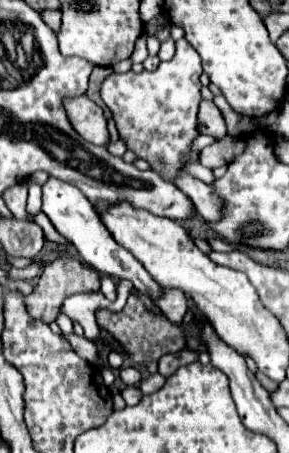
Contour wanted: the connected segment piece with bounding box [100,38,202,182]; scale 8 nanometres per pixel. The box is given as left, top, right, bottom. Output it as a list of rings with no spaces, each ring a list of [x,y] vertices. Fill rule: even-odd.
[[[180,38],[176,42],[174,58],[168,62],[160,62],[156,70],[144,70],[140,74],[112,72],[102,82],[102,100],[112,110],[112,118],[116,122],[120,140],[138,158],[144,158],[156,174],[170,182],[174,182],[182,174],[184,166],[192,162],[190,148],[192,142],[200,136],[200,74],[200,56],[194,52],[186,38]]]

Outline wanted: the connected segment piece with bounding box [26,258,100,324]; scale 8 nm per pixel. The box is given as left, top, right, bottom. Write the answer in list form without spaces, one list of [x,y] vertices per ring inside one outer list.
[[[56,258],[54,262],[48,262],[44,266],[44,272],[38,280],[38,284],[34,286],[34,294],[26,296],[26,308],[30,312],[32,318],[42,320],[42,322],[54,322],[56,314],[60,312],[60,304],[66,296],[76,294],[76,292],[88,292],[88,290],[100,290],[100,278],[98,272],[86,268],[80,260],[72,260],[72,258]]]

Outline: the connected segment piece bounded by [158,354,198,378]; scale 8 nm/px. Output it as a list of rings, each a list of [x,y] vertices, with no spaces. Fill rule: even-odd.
[[[164,354],[158,360],[158,372],[166,378],[174,370],[178,370],[180,366],[186,366],[186,364],[194,362],[194,360],[198,360],[198,354]]]

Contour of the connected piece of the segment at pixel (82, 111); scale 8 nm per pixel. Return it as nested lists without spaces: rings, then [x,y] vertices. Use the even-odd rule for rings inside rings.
[[[74,96],[64,100],[64,108],[68,112],[70,124],[84,140],[100,146],[108,144],[106,118],[96,102],[92,102],[88,96]]]

